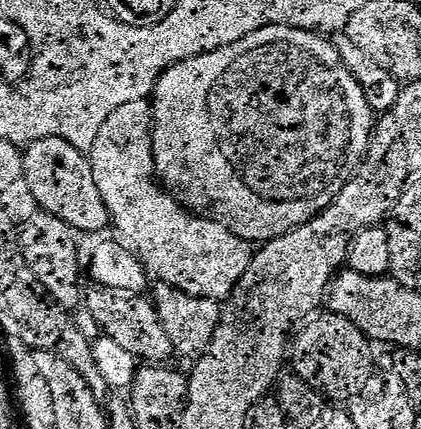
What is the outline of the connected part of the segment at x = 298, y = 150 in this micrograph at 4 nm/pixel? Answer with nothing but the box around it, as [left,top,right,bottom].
[151,25,375,243]

